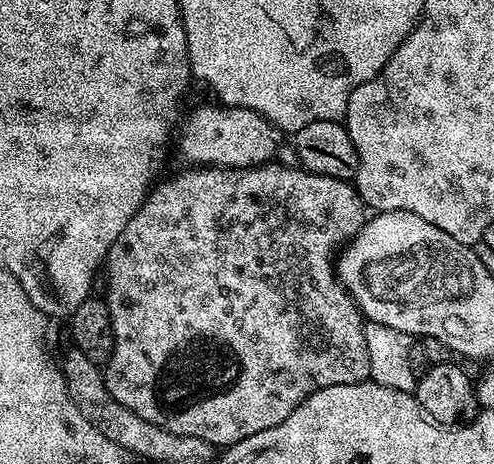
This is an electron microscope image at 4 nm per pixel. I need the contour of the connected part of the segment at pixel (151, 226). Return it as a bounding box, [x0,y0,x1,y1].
[104,161,370,441]

